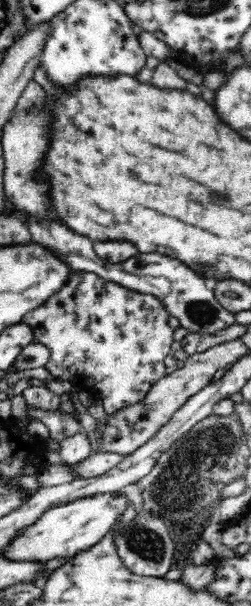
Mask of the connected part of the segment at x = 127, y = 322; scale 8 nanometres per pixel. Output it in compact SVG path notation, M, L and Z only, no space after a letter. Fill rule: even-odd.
M77 271L42 306L24 315L21 322L30 325L32 343L43 344L50 350L45 368L52 376L68 381L79 392L94 394L103 400L108 415L116 415L145 400L153 384L167 375L164 359L174 352L170 347L174 342L174 329L168 325L170 316L164 303L152 294L130 290L93 272Z

